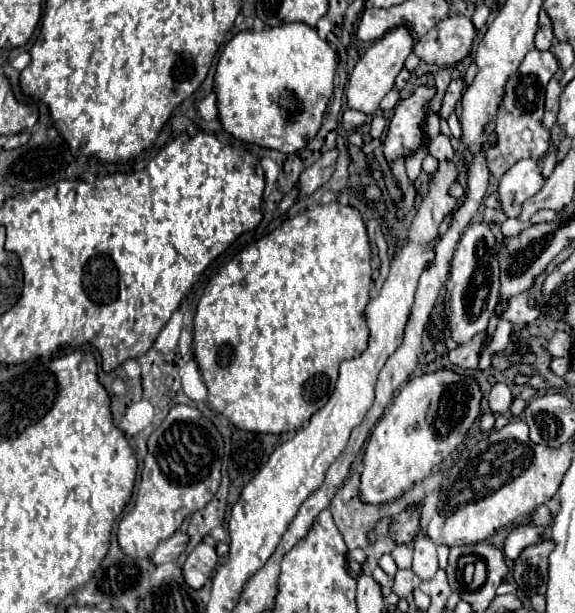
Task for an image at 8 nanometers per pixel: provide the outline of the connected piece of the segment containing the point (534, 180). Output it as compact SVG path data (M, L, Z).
M533 159L517 161L501 179L499 179L499 201L501 211L507 217L517 219L521 213L521 205L525 199L533 197L545 179L541 177L539 163Z

